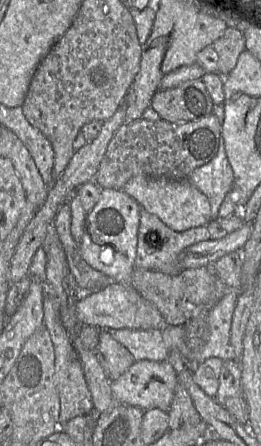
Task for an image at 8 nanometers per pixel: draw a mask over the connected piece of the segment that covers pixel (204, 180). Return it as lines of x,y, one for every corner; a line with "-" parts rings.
219,138
214,158
194,169
187,179
208,198
211,205
211,220
217,218
220,206
234,184
234,173
222,138

